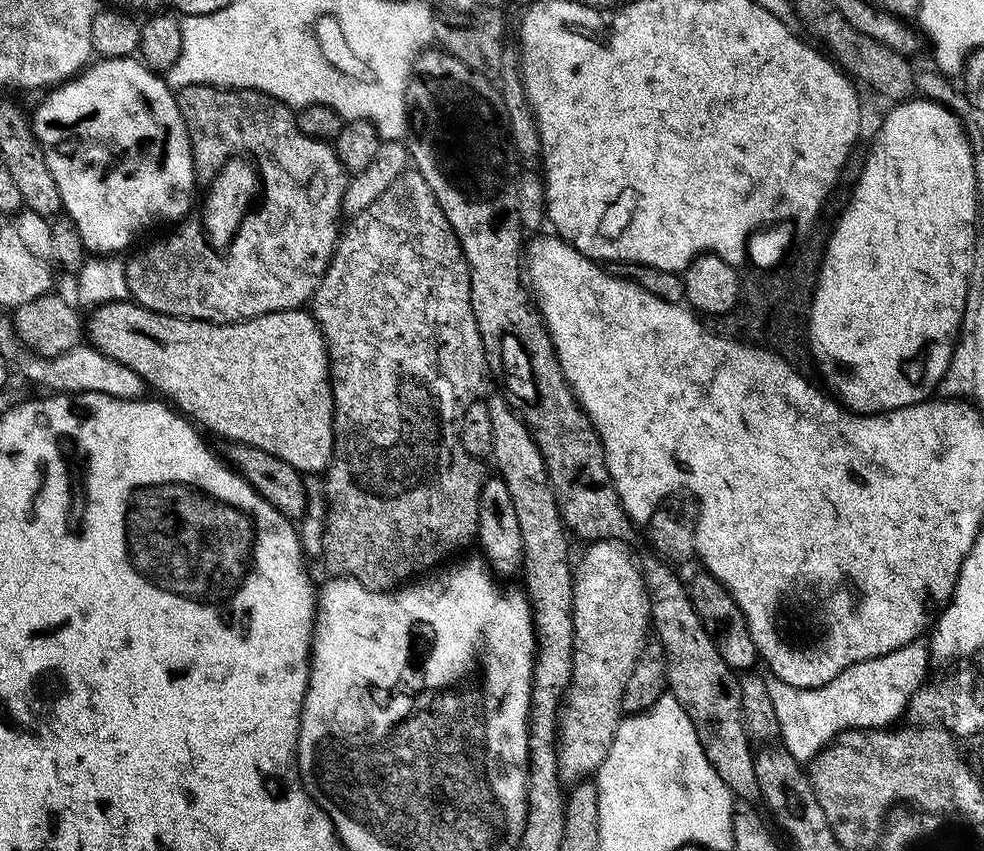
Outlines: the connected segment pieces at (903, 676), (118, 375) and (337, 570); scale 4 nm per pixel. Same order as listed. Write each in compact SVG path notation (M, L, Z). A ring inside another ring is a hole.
M917 638L898 650L866 660L864 668L840 671L822 687L799 693L798 710L783 711L779 718L781 745L795 760L806 764L843 732L887 727L888 702L907 703L927 681L929 666L932 666L931 647L925 639Z
M80 343L74 350L66 350L61 356L47 357L35 354L24 354L20 360L19 375L33 385L41 384L56 394L71 394L73 392L97 392L107 396L117 396L120 400L133 399L132 383L134 377L130 366L122 366L122 362L114 362L106 354Z
M409 170L394 178L391 186L379 198L374 198L374 202L370 202L370 206L366 206L362 214L347 221L346 230L341 231L340 239L336 242L326 274L320 279L320 285L312 296L310 311L324 336L324 345L328 347L328 374L332 381L334 446L332 461L322 476L324 496L328 499L324 533L320 536L324 564L332 571L329 573L333 577L357 580L363 588L372 592L390 592L435 569L435 564L443 556L466 547L470 542L473 543L480 509L480 489L484 487L486 479L485 473L480 473L481 461L463 450L458 450L460 418L477 399L476 391L479 390L484 376L486 380L484 347L478 334L478 322L474 322L474 310L470 306L470 270L466 266L462 246L450 222L446 222L446 214L442 214L442 206L438 206L430 186L426 186L426 178L422 178L420 172Z

